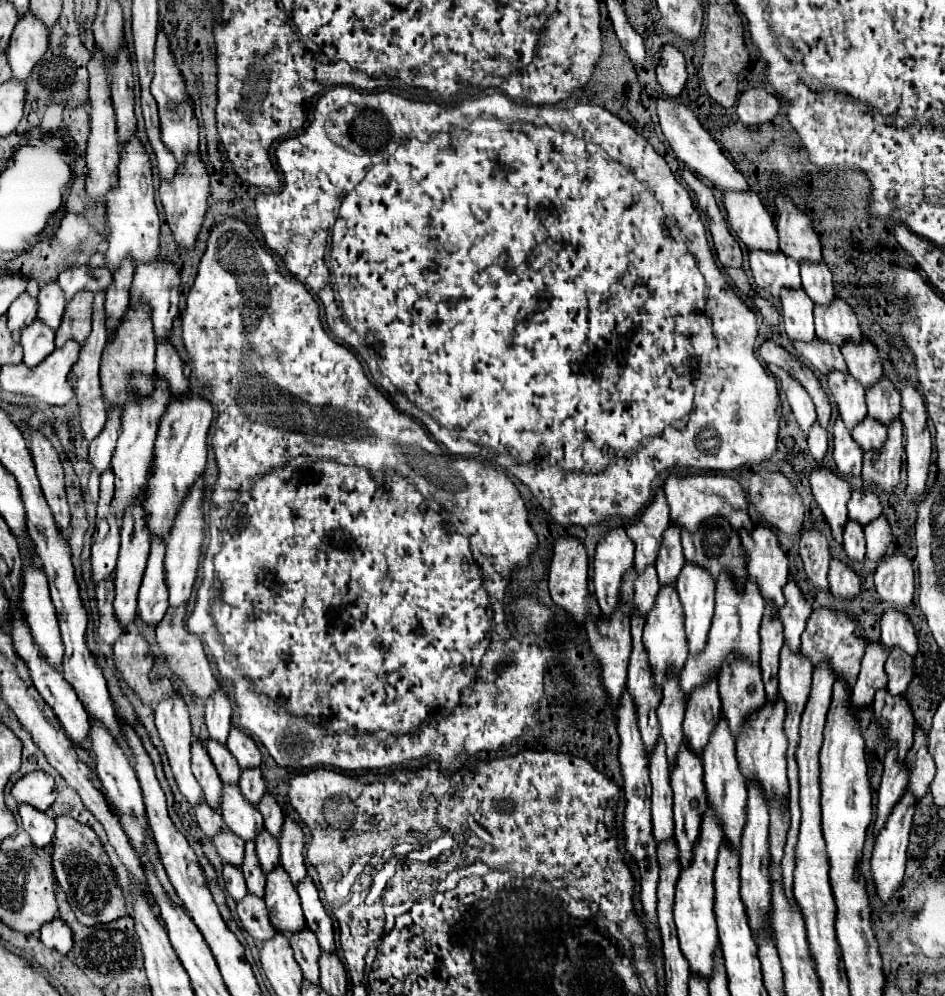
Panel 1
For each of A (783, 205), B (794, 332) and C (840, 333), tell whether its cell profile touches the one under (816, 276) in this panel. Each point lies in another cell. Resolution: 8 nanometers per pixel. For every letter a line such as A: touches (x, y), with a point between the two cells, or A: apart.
A: touches (811, 261)
B: touches (808, 296)
C: touches (825, 304)

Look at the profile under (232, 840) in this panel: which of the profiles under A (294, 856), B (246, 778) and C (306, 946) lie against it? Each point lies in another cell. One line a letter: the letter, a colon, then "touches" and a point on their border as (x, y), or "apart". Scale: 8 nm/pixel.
A: apart
B: apart
C: apart

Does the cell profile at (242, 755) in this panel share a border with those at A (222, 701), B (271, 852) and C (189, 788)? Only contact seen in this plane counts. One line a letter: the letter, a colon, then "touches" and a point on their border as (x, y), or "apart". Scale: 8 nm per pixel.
A: touches (228, 735)
B: apart
C: apart

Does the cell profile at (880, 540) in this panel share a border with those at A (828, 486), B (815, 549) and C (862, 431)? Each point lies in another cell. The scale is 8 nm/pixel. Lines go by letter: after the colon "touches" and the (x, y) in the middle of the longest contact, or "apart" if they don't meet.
A: apart
B: apart
C: apart

